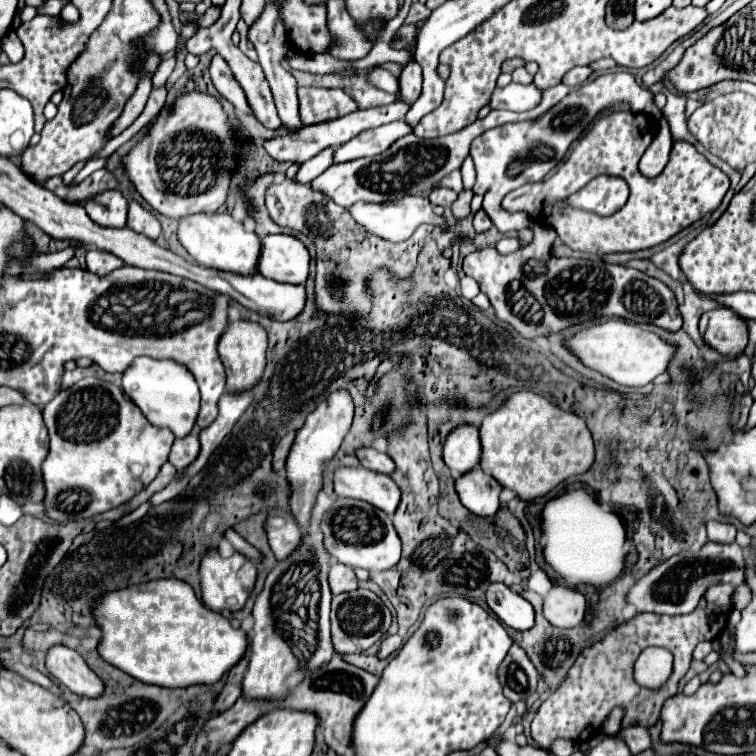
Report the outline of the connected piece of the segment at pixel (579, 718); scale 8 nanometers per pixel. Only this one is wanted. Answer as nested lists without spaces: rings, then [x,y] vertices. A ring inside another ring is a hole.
[[[713,586],[709,588],[709,592],[705,592],[697,612],[685,616],[635,616],[619,624],[613,630],[615,636],[605,636],[589,650],[583,650],[573,668],[569,670],[565,682],[541,704],[539,712],[535,714],[531,724],[531,736],[535,744],[549,750],[557,738],[571,740],[575,744],[587,742],[589,738],[601,732],[613,708],[623,708],[625,712],[621,728],[629,726],[651,728],[659,720],[663,702],[669,696],[677,694],[677,684],[691,666],[695,646],[703,640],[713,640],[725,628],[727,614],[731,610],[731,594],[733,586]],[[649,646],[663,646],[671,650],[671,654],[675,656],[673,676],[657,692],[635,684],[631,674],[633,662],[637,660],[641,650]]]

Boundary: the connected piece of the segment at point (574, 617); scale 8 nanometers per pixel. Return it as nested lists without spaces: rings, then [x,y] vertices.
[[[555,584],[545,598],[543,614],[557,628],[575,628],[585,620],[587,602],[579,590]]]

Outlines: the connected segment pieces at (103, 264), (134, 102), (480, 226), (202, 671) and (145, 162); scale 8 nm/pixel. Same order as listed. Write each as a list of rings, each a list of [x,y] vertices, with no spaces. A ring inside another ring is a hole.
[[[91,248],[91,250],[87,252],[87,268],[89,268],[91,272],[99,274],[99,276],[105,276],[105,274],[109,274],[109,272],[113,272],[115,268],[121,268],[121,266],[123,266],[121,258],[113,256],[113,254],[109,254],[109,252],[101,252],[101,250],[95,250],[95,248]]]
[[[147,76],[147,80],[139,82],[135,94],[129,98],[125,110],[123,110],[123,116],[117,120],[115,128],[111,130],[111,136],[119,136],[127,126],[133,124],[133,120],[143,112],[145,104],[147,104],[147,98],[149,98],[149,92],[151,92],[151,78]]]
[[[479,210],[479,212],[475,214],[473,224],[475,224],[475,230],[477,230],[477,232],[485,232],[485,230],[489,230],[489,228],[493,226],[493,222],[489,220],[489,216],[487,216],[485,210]]]
[[[163,578],[109,592],[95,604],[103,630],[99,654],[129,676],[165,688],[215,684],[247,650],[247,632],[223,614],[207,608],[187,582]]]
[[[191,92],[183,94],[171,110],[161,110],[149,134],[125,156],[123,164],[139,194],[157,212],[169,218],[185,218],[199,212],[215,212],[225,202],[225,196],[229,192],[229,172],[235,168],[237,154],[237,150],[233,148],[233,140],[235,128],[229,124],[221,104],[209,94]]]

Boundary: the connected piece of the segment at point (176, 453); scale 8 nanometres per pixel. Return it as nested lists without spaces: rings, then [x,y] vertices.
[[[195,434],[183,436],[183,438],[175,440],[175,444],[171,448],[171,454],[169,454],[169,462],[177,470],[183,470],[197,458],[197,454],[199,454],[199,438]]]

